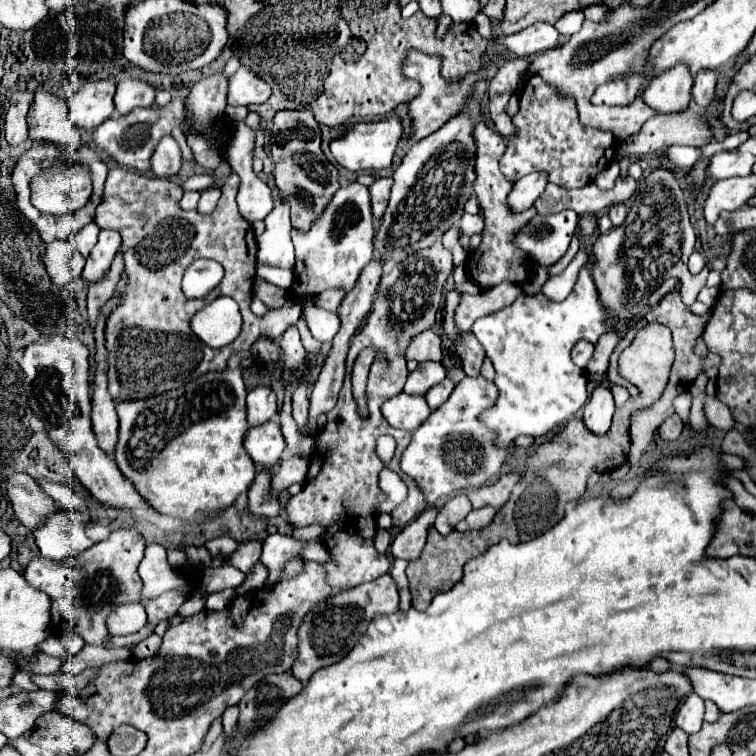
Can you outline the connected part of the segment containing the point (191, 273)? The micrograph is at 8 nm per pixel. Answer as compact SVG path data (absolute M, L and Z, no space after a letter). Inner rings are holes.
M212 259L194 261L182 279L182 291L188 299L204 299L224 277L222 265Z

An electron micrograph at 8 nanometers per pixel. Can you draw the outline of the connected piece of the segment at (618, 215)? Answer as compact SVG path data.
M618 203L618 205L610 207L610 219L612 219L614 227L620 227L624 223L626 215L628 215L628 205L626 203Z

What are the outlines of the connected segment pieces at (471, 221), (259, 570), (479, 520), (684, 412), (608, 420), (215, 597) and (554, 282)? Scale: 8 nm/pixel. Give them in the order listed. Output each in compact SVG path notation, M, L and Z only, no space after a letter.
M464 213L462 219L460 219L460 225L458 225L458 231L460 231L460 245L464 249L468 249L468 241L474 233L480 233L484 229L484 221L480 215L468 215Z
M256 563L254 569L246 575L246 581L236 589L236 593L242 595L242 593L246 593L246 591L250 591L250 589L258 589L258 587L264 585L266 579L268 579L268 569L266 569L262 563Z
M482 507L482 509L474 509L468 513L468 517L464 521L460 521L456 525L458 531L472 531L472 529L484 529L486 525L490 525L490 521L494 519L496 511L492 507Z
M682 393L680 397L674 399L674 407L676 407L676 413L680 415L680 419L684 421L684 425L688 425L688 417L690 417L690 393Z
M598 385L590 401L584 405L582 421L586 429L590 429L592 433L604 435L612 425L612 415L614 415L614 397L608 387Z
M227 588L223 591L210 594L206 601L206 608L221 611L228 606L230 600L233 597L234 589L231 588Z
M579 250L568 269L562 275L556 275L550 279L550 293L544 293L552 301L560 302L566 299L577 281L578 273L582 265L588 262L588 254Z

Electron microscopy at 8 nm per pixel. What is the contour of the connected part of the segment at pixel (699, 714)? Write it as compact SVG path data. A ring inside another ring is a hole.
M690 693L682 701L682 705L678 705L674 723L676 723L676 727L680 727L686 733L700 731L700 727L704 723L704 701L696 693Z

